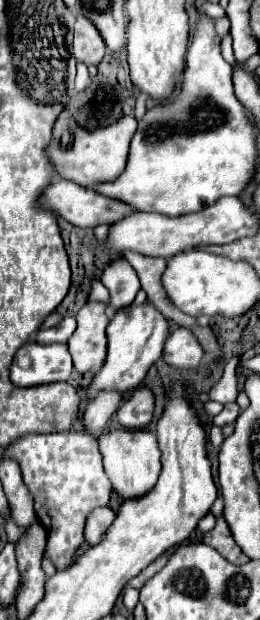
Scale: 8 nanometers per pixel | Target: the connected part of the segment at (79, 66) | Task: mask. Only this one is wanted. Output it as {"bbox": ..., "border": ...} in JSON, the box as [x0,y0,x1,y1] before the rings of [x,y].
{"bbox":[74,63,90,91],"border":[[[76,63],[76,81],[74,81],[74,87],[76,91],[84,91],[84,87],[88,87],[90,83],[90,73],[88,73],[88,67],[84,63]]]}

